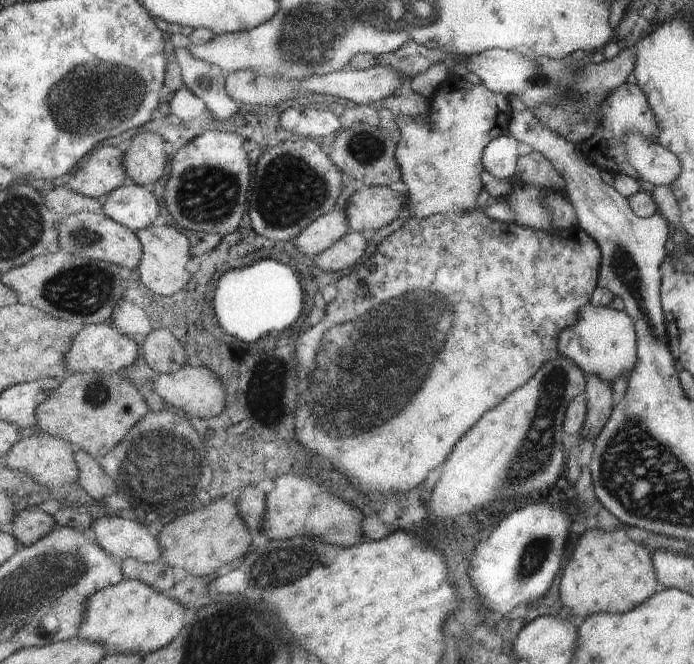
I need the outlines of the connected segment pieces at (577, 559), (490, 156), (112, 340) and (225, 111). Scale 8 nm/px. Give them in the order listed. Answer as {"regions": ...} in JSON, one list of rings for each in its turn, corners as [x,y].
{"regions":[[[[594,528],[582,533],[559,578],[563,614],[583,618],[595,613],[621,614],[649,598],[659,589],[650,554],[643,544],[629,540],[622,530],[603,534]]],[[[501,135],[484,150],[484,170],[496,179],[510,180],[517,160],[517,141],[511,135]]],[[[97,323],[86,326],[75,336],[72,348],[68,350],[64,364],[69,374],[73,373],[107,373],[114,375],[122,372],[139,358],[141,348],[131,338],[111,328],[107,323]]],[[[189,47],[174,49],[177,61],[181,65],[186,87],[194,92],[208,106],[220,121],[231,118],[241,101],[228,93],[225,71],[214,64],[202,61],[192,55]]]]}

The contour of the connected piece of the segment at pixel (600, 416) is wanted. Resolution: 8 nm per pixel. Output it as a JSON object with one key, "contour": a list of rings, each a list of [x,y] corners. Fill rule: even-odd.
{"contour":[[[593,375],[584,377],[584,391],[581,394],[585,401],[586,413],[583,424],[578,430],[578,438],[591,438],[602,429],[610,415],[611,385],[605,384]]]}

